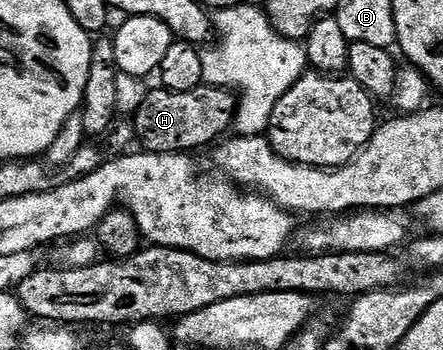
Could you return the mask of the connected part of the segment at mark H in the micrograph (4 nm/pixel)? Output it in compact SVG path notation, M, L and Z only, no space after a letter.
M201 84L199 88L190 92L173 92L163 88L152 88L149 89L146 100L142 100L142 104L135 112L134 138L137 143L141 142L144 145L141 147L150 154L182 154L200 150L203 146L211 147L213 143L223 139L233 129L237 109L237 95L233 91L224 90L221 86Z

